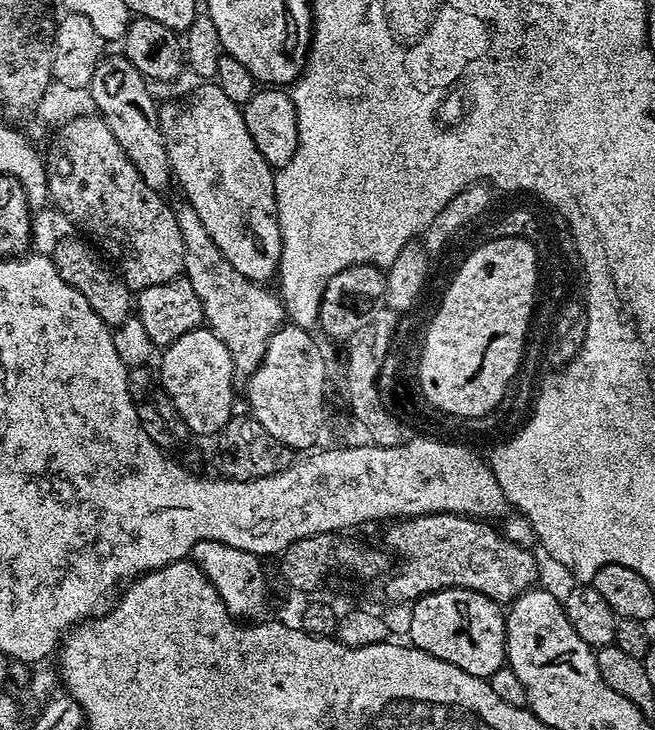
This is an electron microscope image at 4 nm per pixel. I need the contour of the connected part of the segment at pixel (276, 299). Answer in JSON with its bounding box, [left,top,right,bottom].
[175,202,286,373]

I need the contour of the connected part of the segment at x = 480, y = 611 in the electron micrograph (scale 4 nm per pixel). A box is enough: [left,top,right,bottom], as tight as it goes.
[408,588,508,676]

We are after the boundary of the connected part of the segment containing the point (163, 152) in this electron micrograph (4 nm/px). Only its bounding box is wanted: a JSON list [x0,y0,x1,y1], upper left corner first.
[90,54,174,194]

